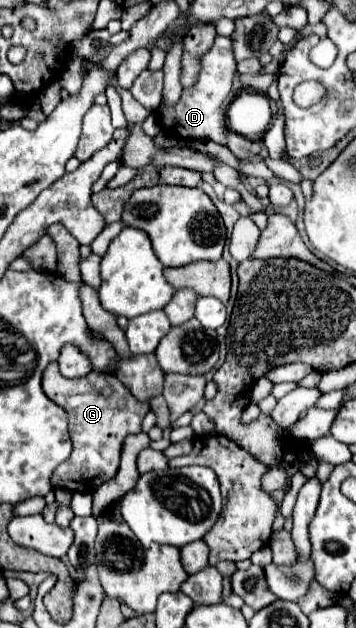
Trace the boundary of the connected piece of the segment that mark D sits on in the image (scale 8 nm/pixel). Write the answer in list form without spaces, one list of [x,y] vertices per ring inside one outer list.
[[[217,36],[213,48],[201,58],[201,72],[199,80],[189,88],[183,90],[181,100],[173,108],[161,106],[161,126],[163,132],[173,136],[173,130],[183,140],[213,140],[225,144],[225,118],[221,114],[221,104],[231,92],[231,84],[237,72],[237,62],[233,56],[233,42],[229,36]]]

